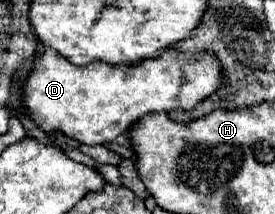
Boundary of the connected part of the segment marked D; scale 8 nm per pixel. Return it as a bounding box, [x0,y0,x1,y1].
[22,48,220,144]

